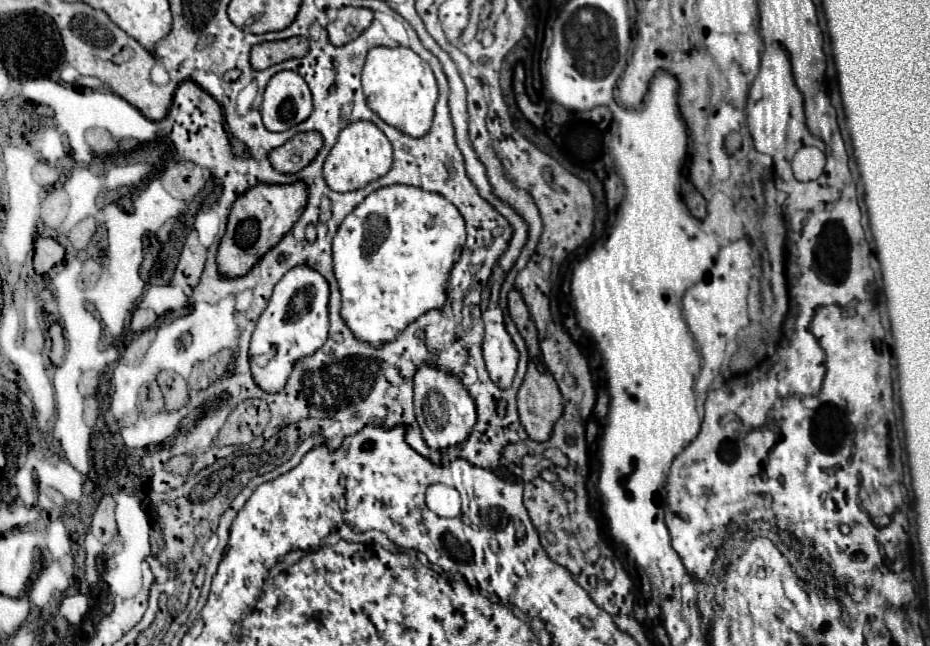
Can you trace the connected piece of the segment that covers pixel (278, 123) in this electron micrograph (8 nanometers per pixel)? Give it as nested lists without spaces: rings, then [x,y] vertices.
[[[277,72],[263,94],[261,116],[269,132],[285,132],[313,112],[311,90],[297,72]]]

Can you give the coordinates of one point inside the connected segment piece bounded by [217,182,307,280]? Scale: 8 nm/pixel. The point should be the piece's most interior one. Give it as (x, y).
(262, 216)

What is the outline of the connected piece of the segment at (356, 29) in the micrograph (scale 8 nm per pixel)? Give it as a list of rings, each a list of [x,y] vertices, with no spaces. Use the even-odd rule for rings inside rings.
[[[341,8],[337,20],[327,26],[329,40],[335,46],[343,46],[355,40],[355,36],[359,36],[363,30],[367,30],[371,22],[373,12],[367,8]]]

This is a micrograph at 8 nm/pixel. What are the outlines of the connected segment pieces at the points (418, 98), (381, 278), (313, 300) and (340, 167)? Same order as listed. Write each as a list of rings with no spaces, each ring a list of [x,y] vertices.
[[[373,48],[367,54],[363,68],[363,94],[367,106],[389,126],[399,132],[421,138],[431,130],[435,104],[439,98],[435,76],[429,64],[419,58],[411,48]]]
[[[401,184],[369,194],[343,220],[333,238],[333,274],[341,292],[341,316],[347,328],[351,328],[351,334],[373,348],[381,348],[395,340],[399,332],[423,316],[423,312],[443,308],[449,272],[461,256],[461,246],[465,246],[463,216],[443,196]]]
[[[297,266],[279,280],[265,312],[257,322],[249,348],[251,376],[263,392],[267,394],[281,392],[287,384],[287,378],[295,362],[305,356],[311,356],[325,344],[329,330],[327,302],[329,286],[323,280],[323,276],[311,270],[309,266]]]
[[[355,122],[341,130],[337,144],[331,148],[325,166],[323,176],[331,190],[335,192],[353,192],[355,188],[363,188],[369,182],[379,180],[391,170],[393,164],[393,150],[387,140],[387,136],[371,122]]]

